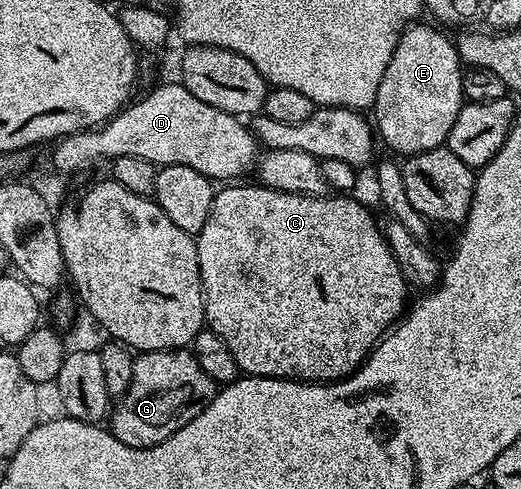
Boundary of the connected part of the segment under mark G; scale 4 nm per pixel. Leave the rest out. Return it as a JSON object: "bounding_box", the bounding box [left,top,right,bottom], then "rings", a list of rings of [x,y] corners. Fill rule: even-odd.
{"bounding_box":[108,350,219,448],"rings":[[[171,350],[169,352],[143,352],[135,355],[132,366],[132,382],[128,390],[113,405],[108,416],[108,427],[114,437],[124,446],[147,448],[164,442],[176,430],[188,426],[196,414],[212,402],[219,384],[196,362],[193,351]]]}

